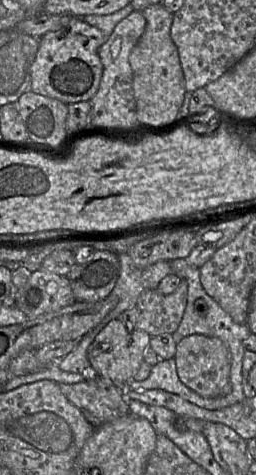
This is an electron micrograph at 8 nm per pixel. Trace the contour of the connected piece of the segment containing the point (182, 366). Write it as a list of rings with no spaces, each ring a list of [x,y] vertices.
[[[201,334],[186,336],[177,343],[174,359],[180,380],[200,396],[217,398],[231,393],[232,356],[227,345],[219,338]]]

